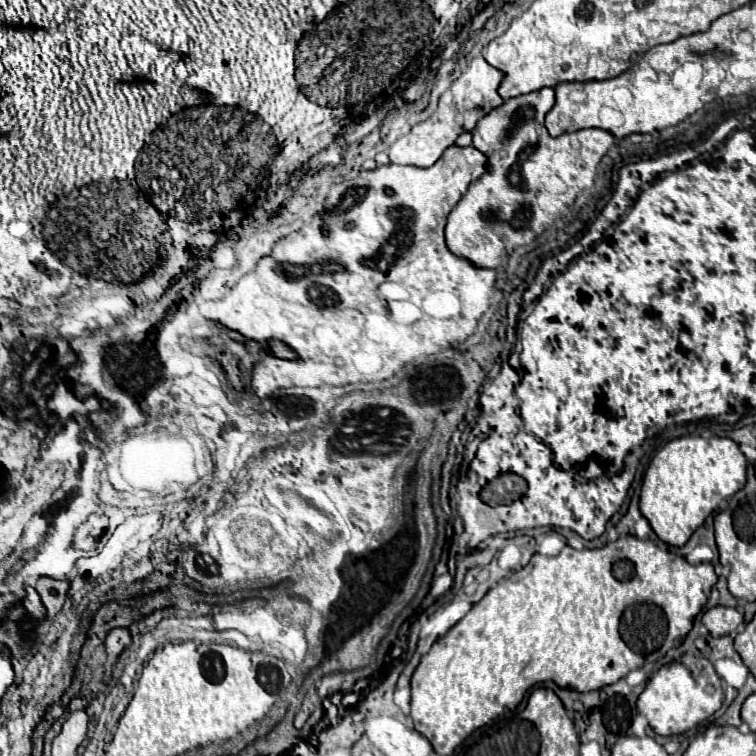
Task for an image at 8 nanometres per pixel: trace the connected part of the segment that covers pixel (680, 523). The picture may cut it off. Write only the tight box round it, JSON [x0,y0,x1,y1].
[639,438,747,546]

